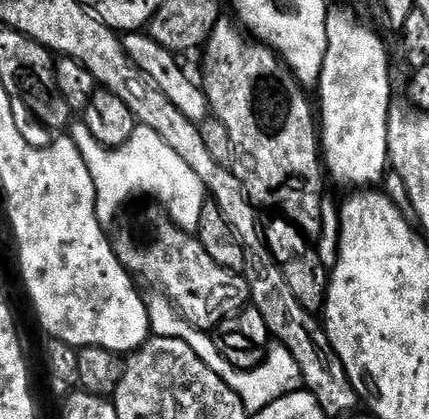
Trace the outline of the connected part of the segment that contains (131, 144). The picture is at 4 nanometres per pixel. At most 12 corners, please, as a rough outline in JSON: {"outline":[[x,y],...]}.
{"outline":[[82,121],[70,138],[96,186],[103,224],[149,195],[183,231],[200,226],[204,182],[137,126],[103,147]]}

